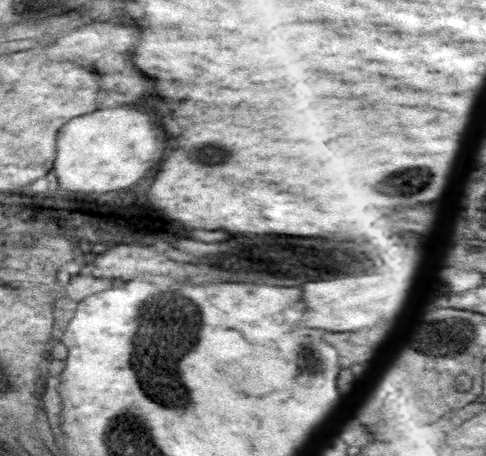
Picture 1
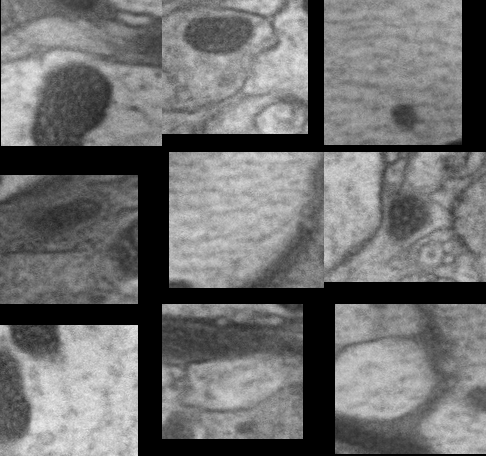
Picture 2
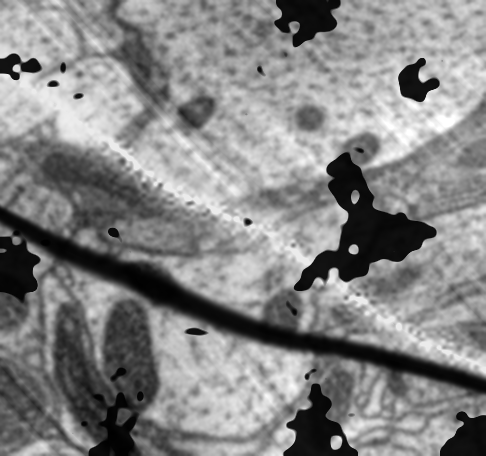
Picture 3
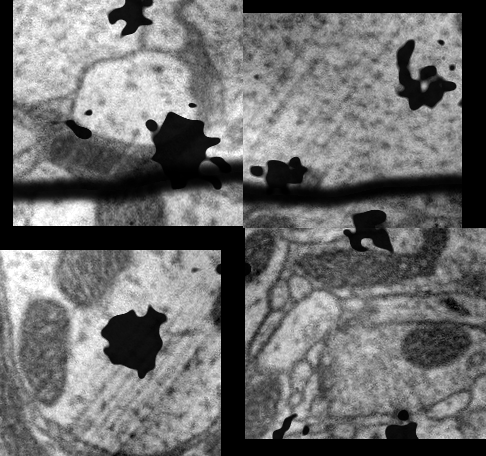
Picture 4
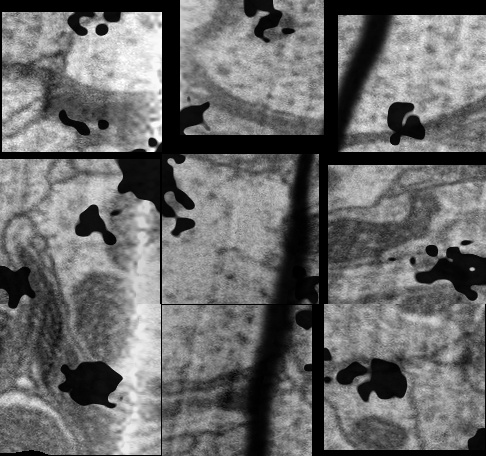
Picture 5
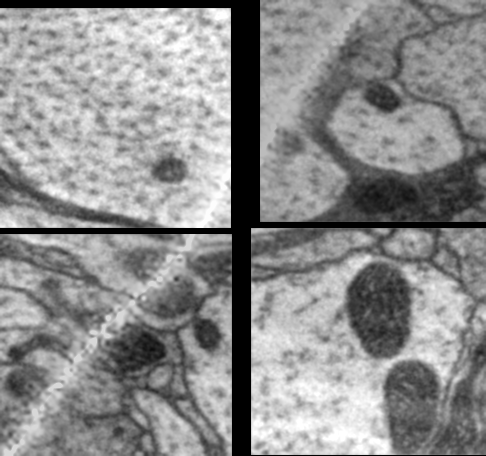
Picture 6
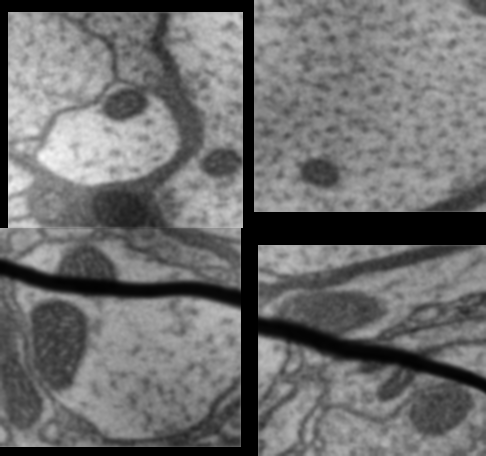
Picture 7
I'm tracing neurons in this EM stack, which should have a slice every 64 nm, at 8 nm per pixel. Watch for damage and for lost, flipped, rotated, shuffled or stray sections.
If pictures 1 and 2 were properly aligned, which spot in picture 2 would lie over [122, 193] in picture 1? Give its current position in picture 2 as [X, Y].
[385, 426]

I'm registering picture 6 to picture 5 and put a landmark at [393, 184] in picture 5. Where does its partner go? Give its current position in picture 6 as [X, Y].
[87, 265]

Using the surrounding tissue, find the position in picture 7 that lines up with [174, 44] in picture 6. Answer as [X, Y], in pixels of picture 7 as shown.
[318, 46]

